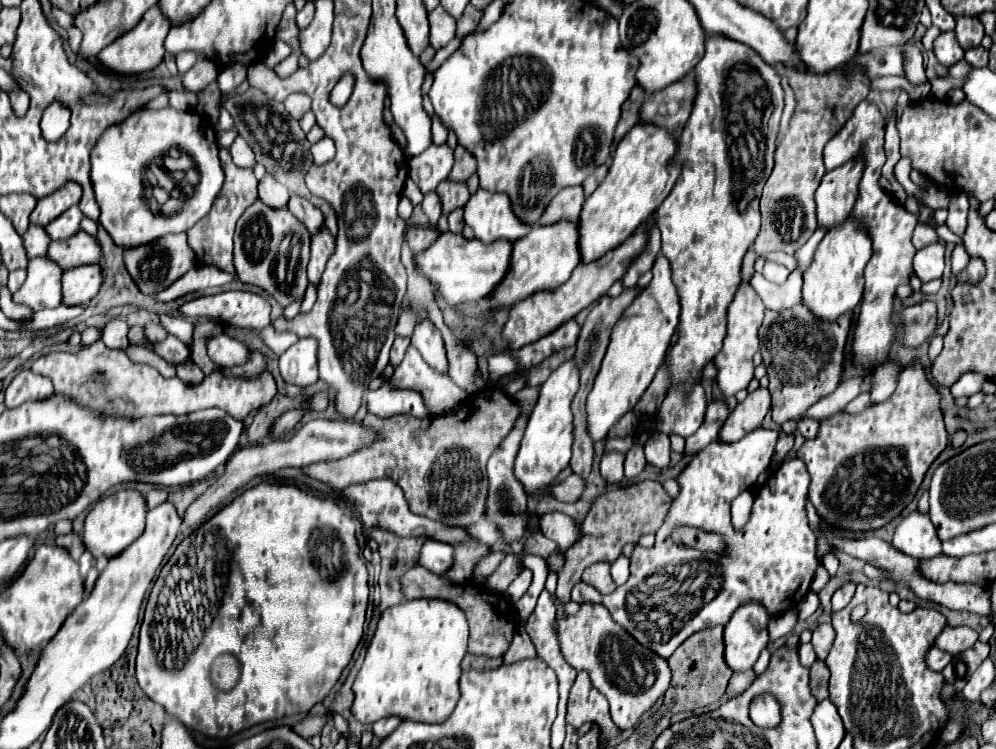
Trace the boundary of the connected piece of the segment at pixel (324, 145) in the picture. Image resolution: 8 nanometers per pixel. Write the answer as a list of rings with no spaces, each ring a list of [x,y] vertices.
[[[327,137],[321,139],[319,143],[315,143],[315,145],[311,147],[311,153],[313,153],[313,157],[315,157],[315,163],[327,163],[327,161],[331,161],[331,159],[333,159],[333,153],[335,153],[333,141],[329,141]]]

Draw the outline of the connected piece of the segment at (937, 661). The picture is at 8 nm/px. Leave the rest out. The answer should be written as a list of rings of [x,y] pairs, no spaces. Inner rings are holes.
[[[933,647],[933,649],[929,651],[929,657],[927,657],[927,665],[929,665],[933,671],[943,671],[943,667],[945,667],[947,663],[951,663],[951,661],[953,661],[953,655],[949,655],[949,653],[945,653],[945,651],[937,649],[937,647]]]

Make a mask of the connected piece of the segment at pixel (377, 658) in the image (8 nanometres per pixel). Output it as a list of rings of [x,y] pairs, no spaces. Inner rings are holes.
[[[417,599],[417,601],[403,601],[387,609],[377,623],[377,631],[369,643],[367,657],[353,683],[355,701],[351,713],[355,715],[355,719],[361,723],[375,723],[383,717],[395,715],[401,719],[415,717],[413,721],[425,721],[425,723],[445,721],[445,717],[449,717],[449,713],[457,705],[461,659],[467,653],[467,637],[469,627],[465,613],[461,613],[461,609],[457,609],[457,605],[453,603],[435,599]]]

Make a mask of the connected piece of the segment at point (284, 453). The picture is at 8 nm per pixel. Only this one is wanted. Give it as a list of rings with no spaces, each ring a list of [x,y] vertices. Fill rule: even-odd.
[[[315,419],[309,421],[307,425],[303,425],[293,437],[289,437],[287,441],[277,439],[271,441],[267,445],[261,447],[247,447],[241,449],[239,453],[235,453],[227,465],[225,465],[225,473],[223,477],[217,479],[215,485],[211,485],[183,515],[183,527],[185,529],[197,529],[201,527],[201,523],[205,521],[207,513],[219,505],[223,499],[227,499],[235,489],[239,489],[241,485],[245,485],[249,479],[263,475],[263,473],[275,473],[283,467],[307,467],[311,463],[317,461],[333,461],[333,459],[343,459],[349,457],[365,447],[371,447],[375,441],[379,439],[379,435],[373,429],[363,427],[361,423],[355,421],[327,421],[327,419]]]

